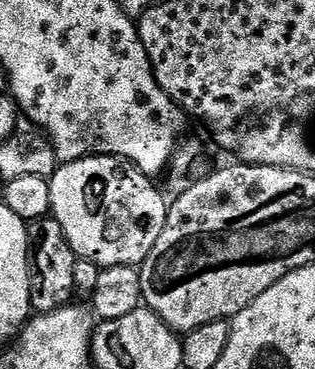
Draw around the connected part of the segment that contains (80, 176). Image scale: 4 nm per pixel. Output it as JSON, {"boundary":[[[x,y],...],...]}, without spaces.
{"boundary":[[[91,154],[74,162],[62,162],[49,178],[51,188],[51,214],[59,220],[63,236],[71,244],[78,259],[93,262],[96,266],[136,266],[147,260],[163,224],[167,224],[169,207],[167,198],[157,191],[150,175],[144,174],[137,165],[126,158],[116,158],[113,154]]]}

